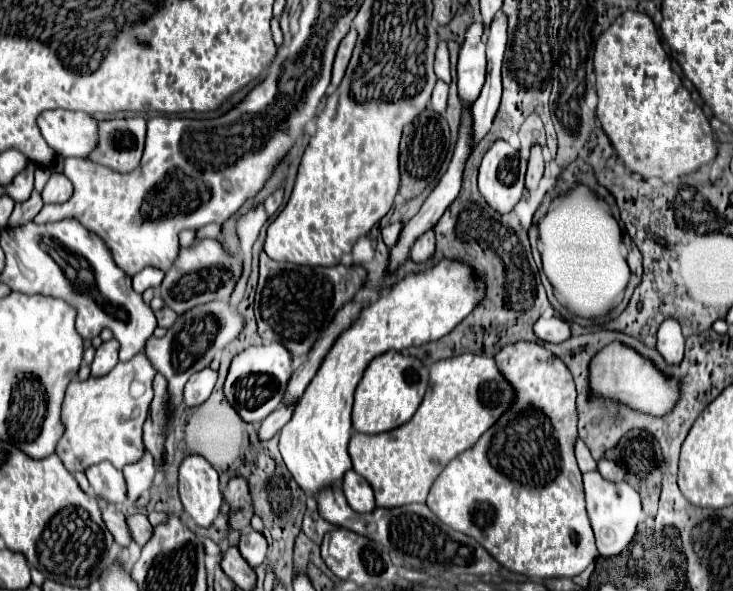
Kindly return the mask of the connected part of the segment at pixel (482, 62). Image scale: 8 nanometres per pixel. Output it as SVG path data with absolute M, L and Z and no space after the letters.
M474 23L466 39L460 47L460 57L458 57L458 97L464 107L472 107L472 101L480 95L480 89L484 85L486 77L486 55L484 49L486 45L482 43L482 23Z

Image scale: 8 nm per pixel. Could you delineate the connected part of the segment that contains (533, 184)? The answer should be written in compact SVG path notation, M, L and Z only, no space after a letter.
M536 145L536 147L532 147L530 161L528 161L525 176L526 188L534 191L538 187L538 181L542 179L542 175L544 175L544 157L542 157L542 149Z

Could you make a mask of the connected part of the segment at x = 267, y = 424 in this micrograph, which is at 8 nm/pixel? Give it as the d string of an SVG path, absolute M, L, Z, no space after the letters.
M282 405L282 407L278 407L274 413L270 413L270 415L262 421L262 425L260 425L260 429L258 429L260 439L268 439L268 437L280 433L280 429L292 419L292 409L296 409L296 405Z

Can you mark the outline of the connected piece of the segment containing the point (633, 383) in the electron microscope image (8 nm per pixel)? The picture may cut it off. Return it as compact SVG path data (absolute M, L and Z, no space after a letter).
M610 343L592 359L590 387L594 395L612 397L636 411L644 411L650 415L664 415L678 401L678 383L666 379L650 361L642 359L636 351L620 343Z

